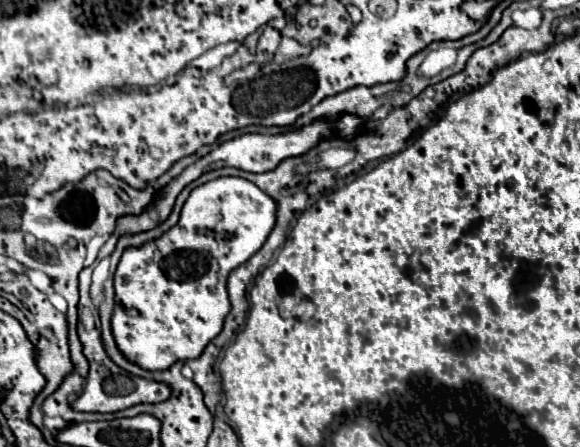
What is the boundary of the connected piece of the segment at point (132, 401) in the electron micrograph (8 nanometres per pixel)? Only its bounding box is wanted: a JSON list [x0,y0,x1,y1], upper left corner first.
[72,266,172,412]

